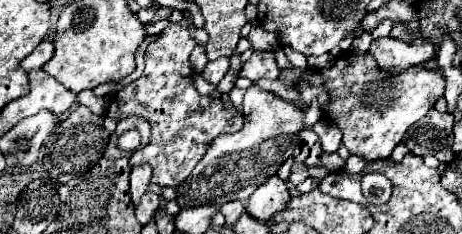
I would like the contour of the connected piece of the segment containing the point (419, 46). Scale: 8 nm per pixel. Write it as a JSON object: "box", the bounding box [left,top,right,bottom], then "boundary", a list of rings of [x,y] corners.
{"box":[368,38,434,72],"boundary":[[[378,38],[372,40],[372,46],[368,50],[376,64],[382,70],[396,70],[396,72],[404,72],[408,66],[416,66],[416,64],[424,64],[426,60],[430,60],[434,56],[434,44],[430,40],[424,38],[414,38],[412,44],[406,44],[402,40],[396,38]]]}

